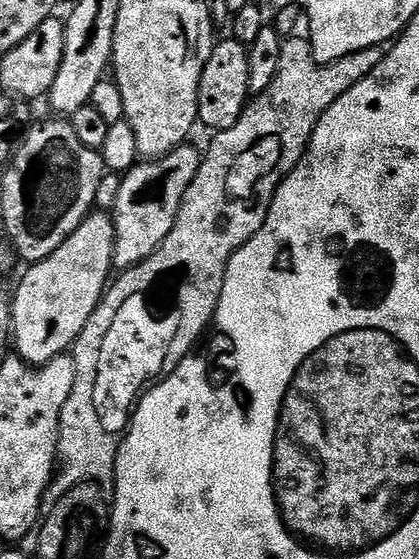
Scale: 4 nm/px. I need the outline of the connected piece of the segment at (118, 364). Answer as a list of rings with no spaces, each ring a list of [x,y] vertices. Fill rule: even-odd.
[[[304,38],[296,39],[283,41],[277,76],[269,88],[249,99],[248,107],[238,122],[230,126],[230,130],[215,133],[211,137],[212,145],[208,153],[203,153],[198,174],[194,174],[194,182],[190,182],[182,198],[174,230],[166,234],[150,258],[121,271],[120,277],[117,275],[111,281],[100,305],[72,345],[70,355],[76,367],[74,390],[70,390],[70,398],[66,398],[66,406],[62,406],[60,415],[56,450],[62,467],[50,485],[53,493],[63,494],[81,482],[107,486],[115,481],[121,433],[127,429],[142,393],[153,382],[176,368],[178,362],[182,362],[182,358],[197,347],[196,339],[200,335],[201,339],[209,331],[230,258],[243,244],[250,242],[258,230],[262,230],[270,202],[278,186],[292,173],[308,149],[314,126],[318,126],[322,114],[326,114],[326,110],[330,110],[330,106],[334,106],[334,102],[338,102],[338,98],[342,98],[350,86],[362,82],[362,78],[366,78],[370,70],[382,62],[382,58],[386,58],[389,50],[388,44],[379,44],[354,54],[346,54],[346,58],[338,58],[329,64],[319,64],[312,56],[311,43]]]

